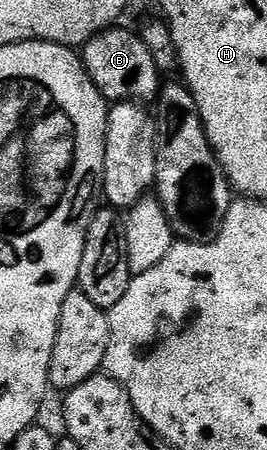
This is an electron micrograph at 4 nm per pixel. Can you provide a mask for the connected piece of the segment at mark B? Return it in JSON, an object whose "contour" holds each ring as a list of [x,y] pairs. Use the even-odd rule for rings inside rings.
{"contour":[[[114,25],[105,31],[99,31],[87,38],[80,52],[82,66],[97,85],[103,96],[110,101],[143,101],[155,96],[160,89],[160,72],[152,53],[143,45],[133,31],[121,31],[121,26]]]}

